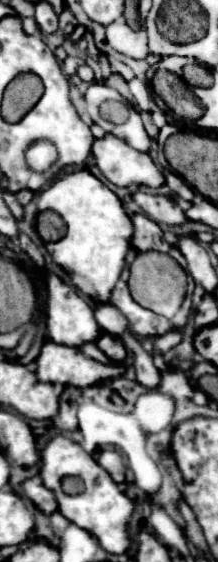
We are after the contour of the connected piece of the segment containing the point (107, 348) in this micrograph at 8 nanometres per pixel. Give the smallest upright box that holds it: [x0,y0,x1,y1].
[97,333,127,363]

